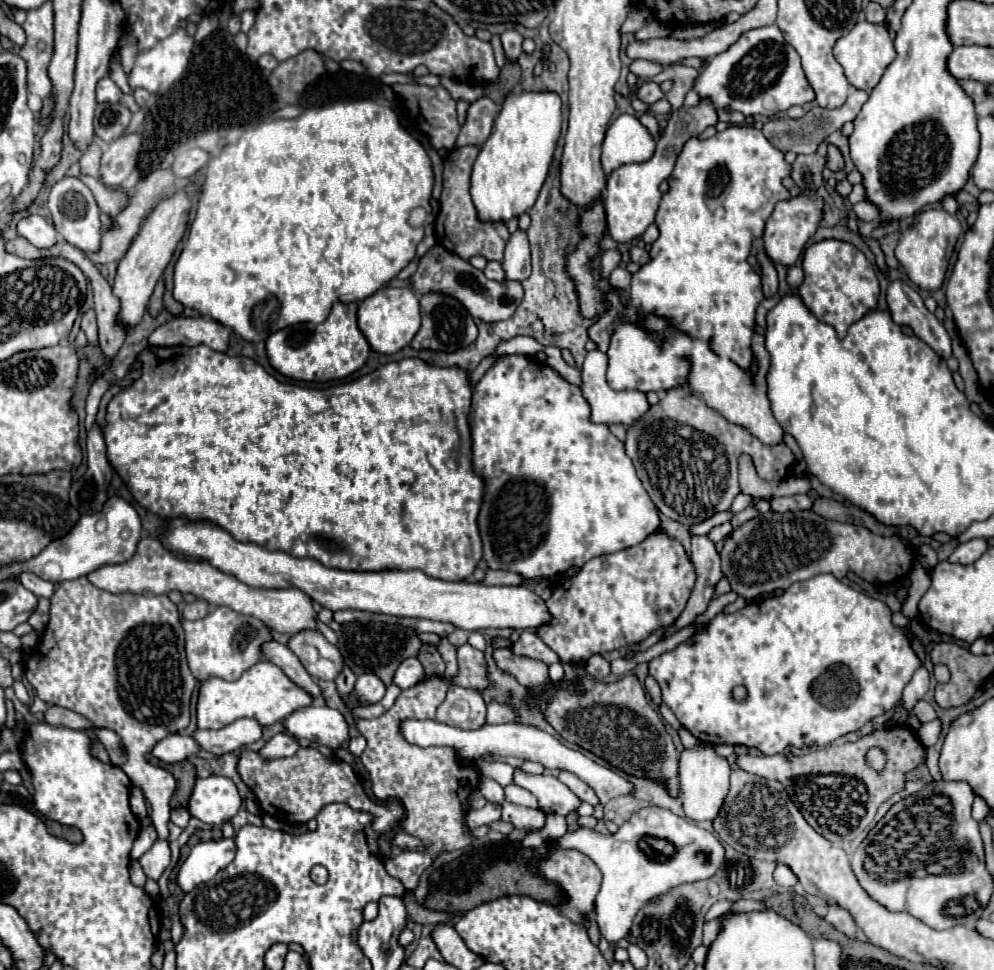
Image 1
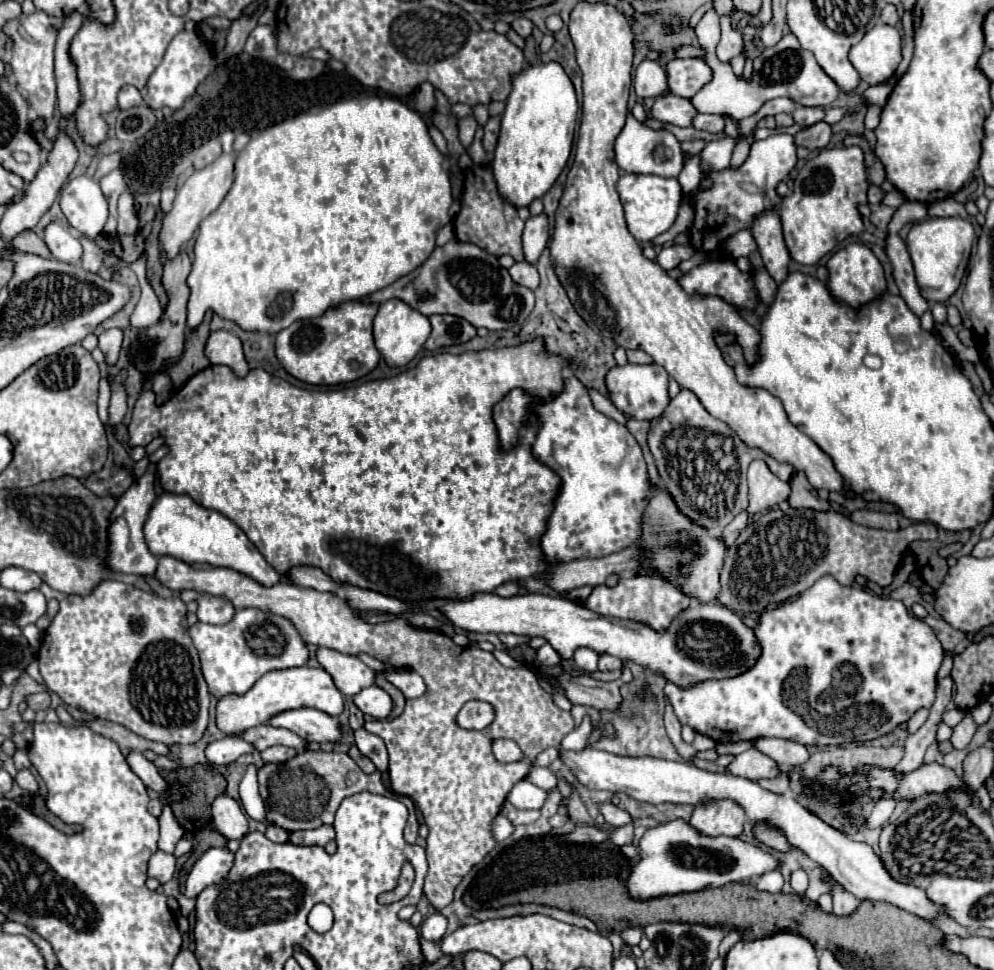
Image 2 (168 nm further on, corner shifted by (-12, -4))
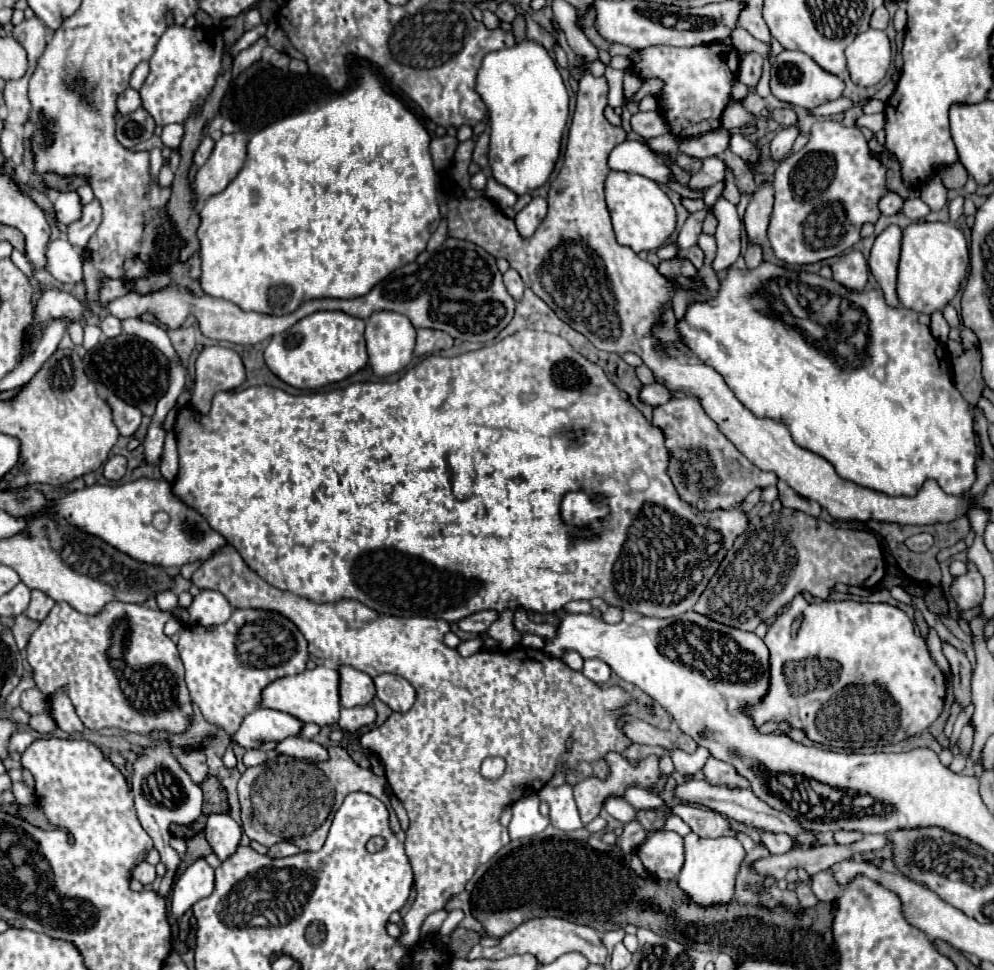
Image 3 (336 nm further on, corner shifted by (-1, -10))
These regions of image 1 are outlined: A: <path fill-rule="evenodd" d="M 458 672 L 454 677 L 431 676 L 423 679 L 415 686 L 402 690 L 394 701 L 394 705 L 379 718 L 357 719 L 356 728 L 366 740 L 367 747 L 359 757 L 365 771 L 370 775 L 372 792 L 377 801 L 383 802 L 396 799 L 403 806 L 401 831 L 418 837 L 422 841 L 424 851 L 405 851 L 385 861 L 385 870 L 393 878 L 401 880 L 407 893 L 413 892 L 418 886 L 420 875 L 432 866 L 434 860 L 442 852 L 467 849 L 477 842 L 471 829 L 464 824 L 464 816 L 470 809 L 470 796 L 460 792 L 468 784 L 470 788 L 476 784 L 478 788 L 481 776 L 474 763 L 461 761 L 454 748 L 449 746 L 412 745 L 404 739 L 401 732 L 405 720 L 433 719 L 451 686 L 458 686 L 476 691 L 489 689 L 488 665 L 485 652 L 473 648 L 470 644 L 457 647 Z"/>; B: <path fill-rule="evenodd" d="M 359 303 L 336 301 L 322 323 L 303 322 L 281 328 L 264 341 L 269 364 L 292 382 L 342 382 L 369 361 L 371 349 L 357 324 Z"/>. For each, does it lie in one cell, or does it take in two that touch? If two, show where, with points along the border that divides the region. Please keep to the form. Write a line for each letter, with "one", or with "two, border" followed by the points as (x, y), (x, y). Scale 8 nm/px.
A: one
B: one

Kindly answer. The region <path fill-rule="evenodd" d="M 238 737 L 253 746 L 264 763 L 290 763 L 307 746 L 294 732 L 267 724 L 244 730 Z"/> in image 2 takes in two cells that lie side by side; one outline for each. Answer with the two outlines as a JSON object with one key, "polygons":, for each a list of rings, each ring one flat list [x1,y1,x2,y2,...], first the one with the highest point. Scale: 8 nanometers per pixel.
{"polygons":[[[267,724,244,730,239,733,238,737,244,742,248,742,259,753,276,745,292,747,299,752,307,746,307,742,294,732]],[[276,745,263,750,260,753,260,757,264,763,283,764,290,763,291,759,298,754,299,751,292,747]]]}

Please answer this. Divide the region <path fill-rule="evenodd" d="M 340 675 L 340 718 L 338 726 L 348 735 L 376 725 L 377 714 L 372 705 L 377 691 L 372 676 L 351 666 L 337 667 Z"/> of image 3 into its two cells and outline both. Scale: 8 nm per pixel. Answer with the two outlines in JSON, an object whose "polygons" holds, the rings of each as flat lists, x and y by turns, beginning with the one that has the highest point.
{"polygons":[[[351,666,337,667,340,675,341,707,365,707,372,705,377,691,372,676]],[[373,705,365,707,344,708,340,707,340,718,338,726,348,735,360,730,363,732,365,728,376,725,377,714]]]}

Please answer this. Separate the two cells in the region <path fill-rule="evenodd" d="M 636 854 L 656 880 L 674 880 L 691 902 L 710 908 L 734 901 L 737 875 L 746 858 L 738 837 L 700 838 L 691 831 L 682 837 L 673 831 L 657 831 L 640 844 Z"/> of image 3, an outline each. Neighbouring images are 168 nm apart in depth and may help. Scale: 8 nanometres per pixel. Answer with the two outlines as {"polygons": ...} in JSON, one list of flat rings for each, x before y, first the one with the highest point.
{"polygons":[[[657,831,640,844,636,854,656,880,676,881,684,866,684,837,673,831]],[[691,831,684,837,684,866,676,879,679,889,691,902,710,908,734,901,737,875,746,858,738,837,700,838]]]}

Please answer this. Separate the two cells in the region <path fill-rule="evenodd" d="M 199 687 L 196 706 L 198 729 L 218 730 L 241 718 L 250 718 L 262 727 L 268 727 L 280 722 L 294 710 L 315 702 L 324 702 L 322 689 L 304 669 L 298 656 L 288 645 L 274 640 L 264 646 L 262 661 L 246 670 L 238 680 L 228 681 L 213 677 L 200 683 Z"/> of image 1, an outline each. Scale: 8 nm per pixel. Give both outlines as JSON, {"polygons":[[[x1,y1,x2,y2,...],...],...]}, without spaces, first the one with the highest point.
{"polygons":[[[271,641,264,646,263,659,270,660,270,662,276,664,284,671,284,674,297,683,297,686,301,686,303,690,306,690,310,696,313,696,316,702,323,703,323,692,318,686,317,681,308,674,300,660,288,645,280,644,280,642]],[[266,659,254,664,238,680,228,681,213,677,200,683,199,687,196,706,198,729,218,730,241,718,250,718,260,723,262,727,268,727,280,722,294,710,316,702,306,690,290,680,280,667]]]}

